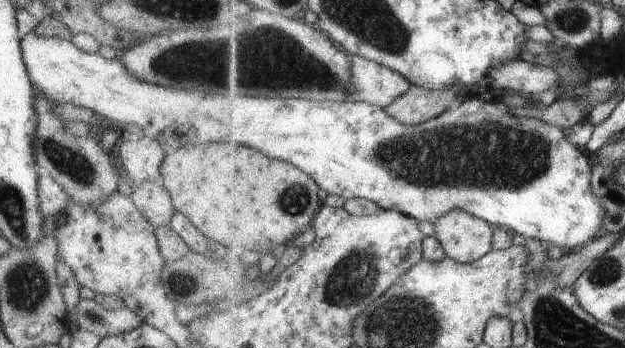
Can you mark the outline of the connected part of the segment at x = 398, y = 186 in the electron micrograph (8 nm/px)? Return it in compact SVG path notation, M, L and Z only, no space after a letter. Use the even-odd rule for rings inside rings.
M34 32L24 34L24 37L19 38L19 46L29 80L44 97L53 102L79 105L88 109L88 111L92 111L97 116L110 119L118 125L138 127L144 131L147 138L151 137L153 140L158 141L166 152L174 151L180 145L196 145L196 143L204 144L212 143L212 141L224 144L230 143L230 145L236 145L236 143L238 145L248 145L248 147L260 149L264 155L268 155L272 159L294 163L296 167L303 169L314 181L317 181L325 192L339 195L344 200L362 197L362 199L373 201L380 208L402 211L410 217L416 217L418 221L428 221L433 224L440 221L440 217L447 216L451 211L463 209L476 215L476 217L489 221L496 228L503 227L513 233L520 233L527 239L540 240L545 242L546 245L554 245L554 247L559 247L565 253L576 251L590 240L598 238L602 232L604 219L606 219L607 211L604 209L603 201L600 197L596 197L594 190L592 157L585 150L566 139L566 135L564 135L564 131L560 126L552 125L552 123L548 123L544 119L536 119L536 117L516 117L515 114L508 113L508 108L494 102L488 103L464 95L458 104L447 109L438 117L420 125L406 125L396 121L395 117L386 113L380 106L368 102L333 102L330 100L319 102L300 98L260 99L260 97L252 96L208 95L205 91L196 90L196 93L194 93L194 91L184 91L184 89L168 89L159 85L150 85L150 83L140 81L140 79L132 77L130 73L126 73L126 69L124 69L119 57L107 60L100 56L98 52L86 53L78 49L70 41L56 37L42 37L42 35L36 35Z

